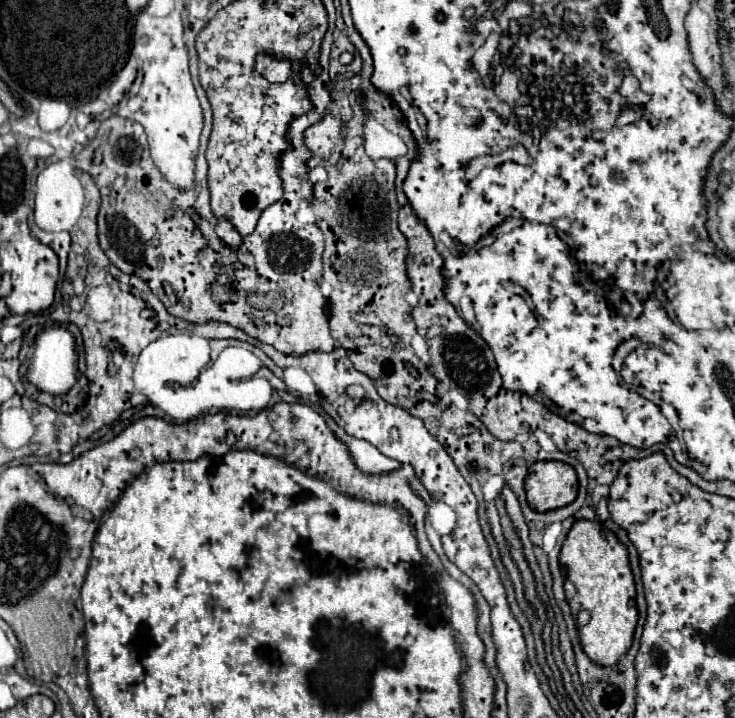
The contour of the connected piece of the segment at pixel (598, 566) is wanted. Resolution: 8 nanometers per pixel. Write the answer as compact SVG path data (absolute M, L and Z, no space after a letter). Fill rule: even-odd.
M580 519L568 531L558 561L572 617L576 617L580 609L586 609L590 613L588 625L578 629L584 653L596 665L606 667L618 663L618 659L632 645L636 619L638 619L636 589L628 565L626 547L616 539L616 535L612 535L610 529L602 527L602 523Z

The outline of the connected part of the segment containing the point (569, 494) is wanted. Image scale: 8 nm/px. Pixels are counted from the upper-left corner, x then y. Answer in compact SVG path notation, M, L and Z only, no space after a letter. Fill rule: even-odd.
M536 461L524 479L526 499L534 511L552 511L576 499L576 471L560 461Z

